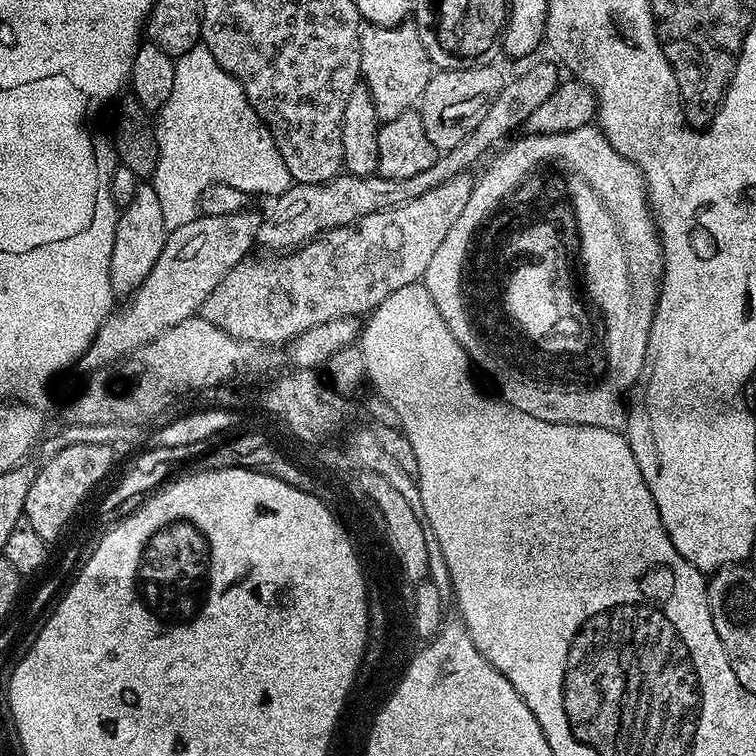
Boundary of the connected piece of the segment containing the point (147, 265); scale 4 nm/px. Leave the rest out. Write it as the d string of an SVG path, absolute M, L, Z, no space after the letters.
M141 182L130 206L119 209L114 230L114 250L110 254L110 286L117 297L131 297L146 282L146 274L154 270L162 246L166 246L170 229L162 222L162 205L151 183Z

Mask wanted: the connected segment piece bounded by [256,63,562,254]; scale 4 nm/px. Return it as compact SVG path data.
M555 63L552 64L536 64L533 68L526 69L517 80L509 79L498 94L498 98L492 100L486 118L482 118L482 122L474 126L472 133L458 146L437 155L434 166L422 170L422 174L414 174L414 178L386 178L379 174L374 176L341 174L325 184L293 183L292 187L275 197L273 204L276 205L269 210L268 216L266 212L261 219L256 235L257 243L262 248L263 246L268 248L269 253L287 254L304 247L324 232L329 232L331 228L341 228L366 214L414 202L414 198L422 198L426 190L434 190L434 186L442 186L444 182L463 177L467 173L464 172L467 168L472 168L479 162L483 152L490 151L499 140L507 141L519 124L520 127L527 125L530 114L534 114L534 110L538 110L538 106L542 106L542 102L546 102L550 94L554 94L554 90L562 82L562 75L560 76L561 69Z

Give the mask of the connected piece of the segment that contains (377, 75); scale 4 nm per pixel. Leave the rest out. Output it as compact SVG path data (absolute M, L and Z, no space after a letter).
M415 23L395 24L393 28L383 28L368 24L360 29L360 75L362 82L370 90L374 100L374 110L381 122L392 120L396 113L419 105L420 96L426 90L434 71L432 59L422 46Z

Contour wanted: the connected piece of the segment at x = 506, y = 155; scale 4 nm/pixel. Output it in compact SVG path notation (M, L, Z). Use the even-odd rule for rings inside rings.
M592 124L578 130L545 136L524 134L521 140L515 140L481 174L480 181L477 179L473 183L470 202L466 202L462 214L458 214L458 222L450 226L450 234L442 238L442 246L438 246L434 258L430 258L430 266L426 266L422 283L430 290L430 298L434 298L438 314L442 314L446 326L450 326L450 334L454 334L454 338L458 338L460 345L467 350L471 363L476 366L489 364L497 372L495 376L496 384L500 387L499 395L510 406L542 422L623 429L626 424L626 397L620 388L631 389L644 370L650 326L656 313L656 297L660 294L660 277L664 274L664 252L660 249L652 209L648 207L644 177L632 161L615 152L604 133ZM537 161L555 161L564 169L576 198L576 207L579 208L588 279L591 280L596 300L604 308L604 318L608 324L608 350L612 370L607 377L608 384L604 384L604 388L596 388L596 392L564 392L564 388L552 388L552 392L548 392L548 388L536 388L536 384L516 384L515 378L506 376L506 364L496 334L498 322L492 304L486 302L478 306L482 308L478 312L472 308L472 300L466 300L466 308L460 313L457 272L468 234L484 212Z

